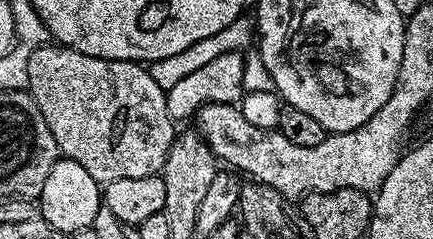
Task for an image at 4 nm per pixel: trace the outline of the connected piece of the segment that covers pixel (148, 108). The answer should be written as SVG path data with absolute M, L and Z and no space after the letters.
M50 47L37 48L32 54L26 88L40 114L44 114L44 122L48 122L52 138L56 138L59 153L67 160L80 162L103 185L116 178L144 178L161 173L176 139L176 121L168 114L166 89L156 86L149 71L133 60L92 58L71 48Z

